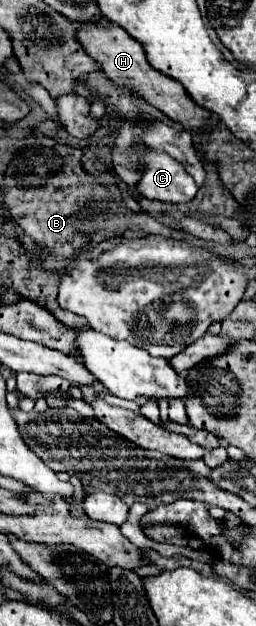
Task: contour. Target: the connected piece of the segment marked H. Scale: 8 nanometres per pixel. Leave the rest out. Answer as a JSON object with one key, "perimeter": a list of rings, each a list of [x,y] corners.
{"perimeter":[[[107,19],[93,21],[89,25],[87,23],[77,23],[77,25],[79,25],[79,29],[75,33],[75,39],[81,43],[85,53],[89,53],[89,57],[93,57],[101,65],[103,73],[113,83],[133,89],[137,95],[141,95],[145,101],[155,105],[167,117],[171,117],[173,121],[181,121],[185,125],[185,129],[197,131],[197,129],[201,129],[201,125],[207,125],[207,119],[211,117],[211,113],[207,109],[199,107],[195,101],[191,101],[191,97],[179,85],[179,81],[165,77],[161,71],[153,69],[145,57],[143,47],[133,37],[129,37],[129,33],[125,29],[117,27],[115,23],[111,23]]]}

